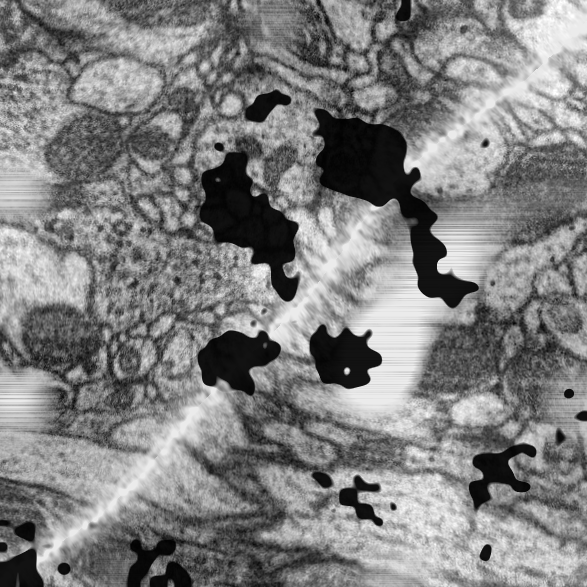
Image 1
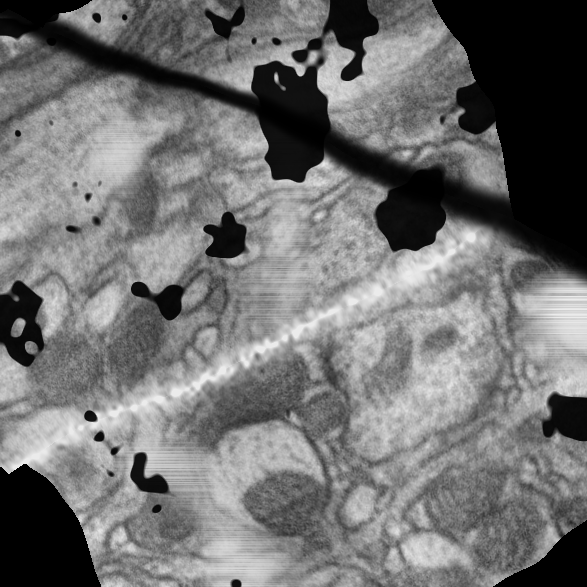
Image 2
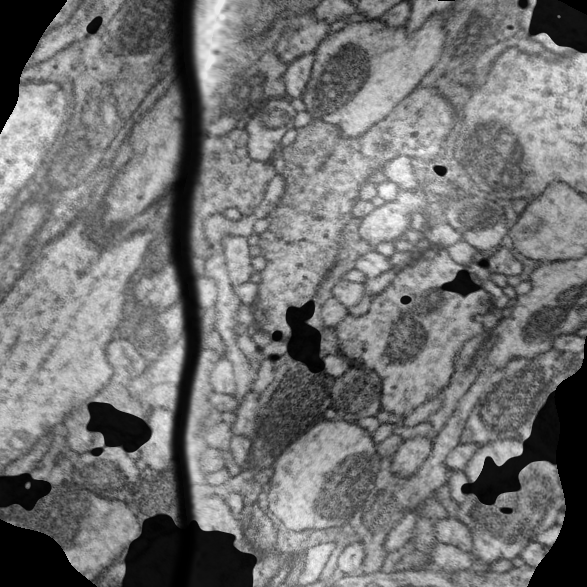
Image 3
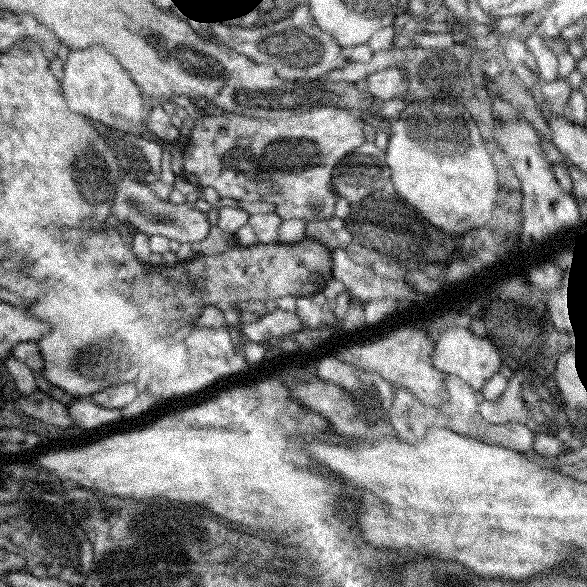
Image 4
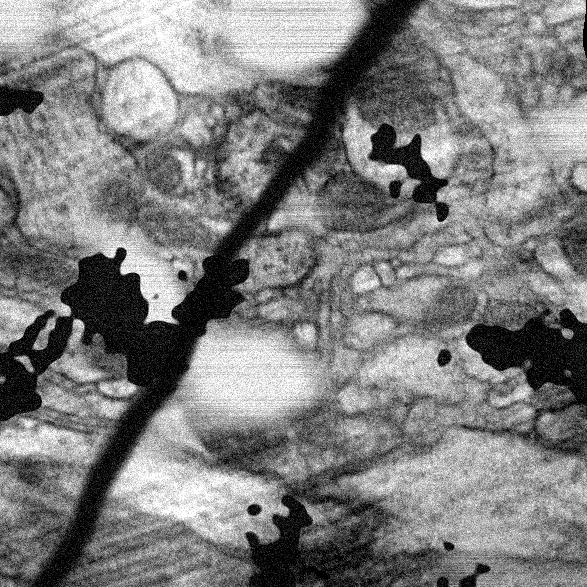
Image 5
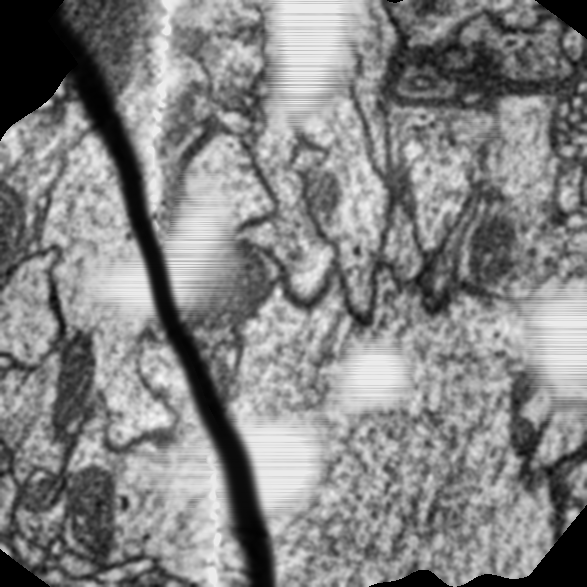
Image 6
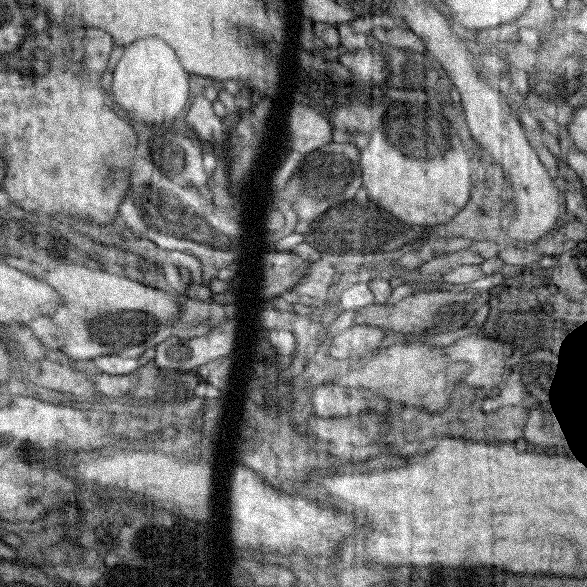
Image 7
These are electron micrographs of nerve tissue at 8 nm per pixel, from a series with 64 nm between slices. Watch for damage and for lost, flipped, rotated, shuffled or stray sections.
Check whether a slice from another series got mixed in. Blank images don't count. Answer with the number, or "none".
6

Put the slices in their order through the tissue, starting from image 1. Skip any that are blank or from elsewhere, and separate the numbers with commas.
1, 2, 3, 4, 5, 7

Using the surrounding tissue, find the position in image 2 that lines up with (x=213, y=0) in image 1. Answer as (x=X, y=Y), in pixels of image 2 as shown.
(x=558, y=441)

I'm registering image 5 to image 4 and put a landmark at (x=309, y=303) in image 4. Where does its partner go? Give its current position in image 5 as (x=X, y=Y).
(x=296, y=290)

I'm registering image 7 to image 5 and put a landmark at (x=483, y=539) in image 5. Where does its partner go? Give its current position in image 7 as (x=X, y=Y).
(x=468, y=553)

